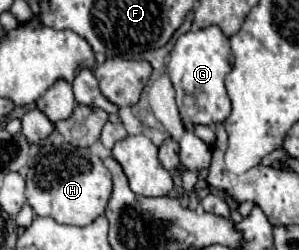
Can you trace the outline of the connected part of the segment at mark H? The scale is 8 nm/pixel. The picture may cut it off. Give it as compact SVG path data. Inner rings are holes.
M70 144L42 146L32 160L26 176L26 198L38 216L50 216L60 224L88 226L104 208L112 194L112 176L98 156L88 148L74 148Z

